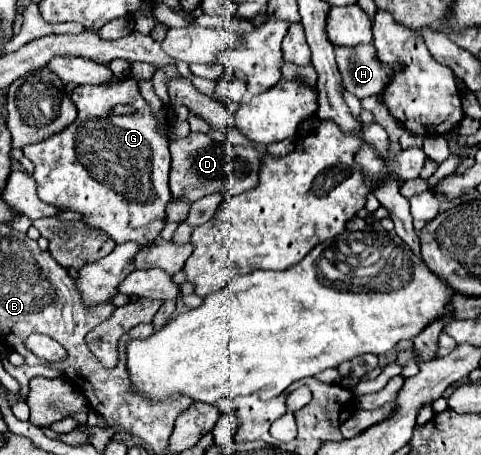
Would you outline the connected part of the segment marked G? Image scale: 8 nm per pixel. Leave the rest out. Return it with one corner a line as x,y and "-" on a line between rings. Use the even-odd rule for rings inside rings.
128,77
118,81
116,85
82,85
74,89
74,105
78,109
76,121
66,127
62,133
44,139
42,143
26,145
22,151
32,161
34,173
32,177
38,183
38,197
44,203
56,205
60,209
70,209
82,213
82,219
98,229
104,229
116,243
138,243
150,245
158,239
164,223
166,223
166,205
172,201
168,189
168,173
170,173
170,151
168,139
158,131
156,119
150,113
148,103
140,95
138,83
-
128,103
136,107
134,115
114,117
110,109
114,105

